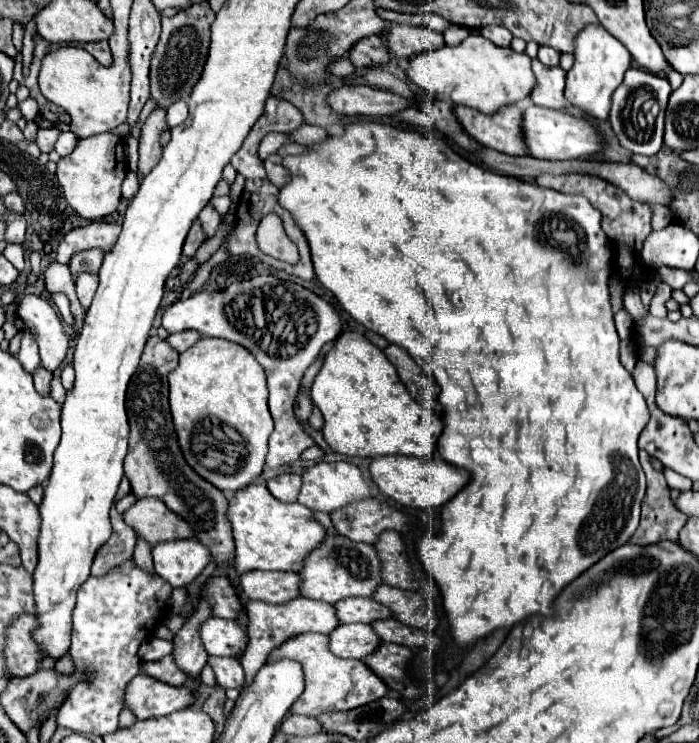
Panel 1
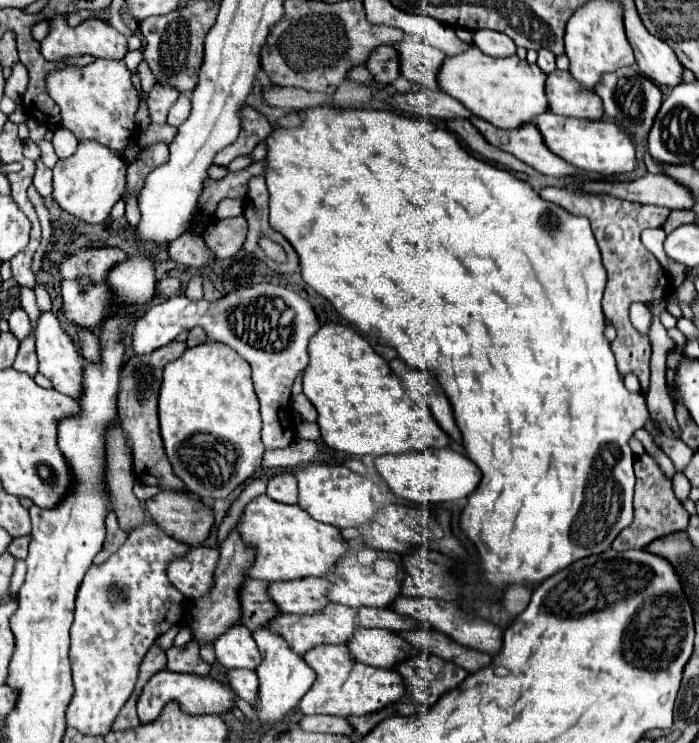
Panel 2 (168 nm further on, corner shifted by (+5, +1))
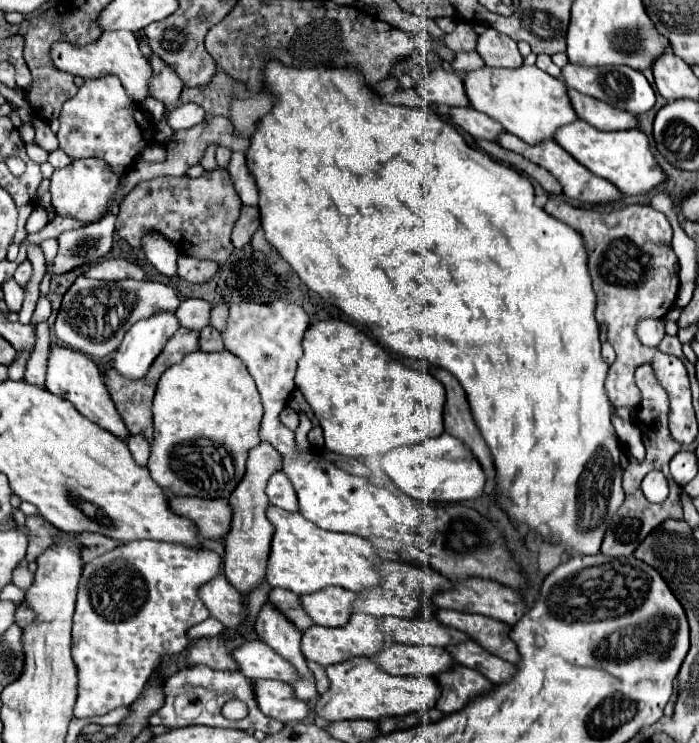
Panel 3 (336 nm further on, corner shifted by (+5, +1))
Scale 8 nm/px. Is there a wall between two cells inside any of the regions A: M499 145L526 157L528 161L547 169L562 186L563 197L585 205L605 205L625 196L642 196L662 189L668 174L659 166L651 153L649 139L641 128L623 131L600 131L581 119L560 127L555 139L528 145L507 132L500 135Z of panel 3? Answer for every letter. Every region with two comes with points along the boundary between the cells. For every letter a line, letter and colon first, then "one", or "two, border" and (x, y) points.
A: two, border (554, 141), (586, 168), (608, 180), (624, 194)

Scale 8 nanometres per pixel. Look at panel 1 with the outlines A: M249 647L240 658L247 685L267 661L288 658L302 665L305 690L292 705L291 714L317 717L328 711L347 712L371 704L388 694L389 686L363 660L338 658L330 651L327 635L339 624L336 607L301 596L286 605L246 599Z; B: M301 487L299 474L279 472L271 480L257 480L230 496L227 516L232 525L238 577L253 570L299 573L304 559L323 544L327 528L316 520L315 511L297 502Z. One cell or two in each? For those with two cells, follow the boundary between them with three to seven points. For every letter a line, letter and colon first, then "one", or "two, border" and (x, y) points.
A: two, border (326, 635), (317, 632), (299, 633), (274, 649), (267, 657), (267, 660)
B: two, border (265, 481), (267, 489), (281, 501), (296, 501)

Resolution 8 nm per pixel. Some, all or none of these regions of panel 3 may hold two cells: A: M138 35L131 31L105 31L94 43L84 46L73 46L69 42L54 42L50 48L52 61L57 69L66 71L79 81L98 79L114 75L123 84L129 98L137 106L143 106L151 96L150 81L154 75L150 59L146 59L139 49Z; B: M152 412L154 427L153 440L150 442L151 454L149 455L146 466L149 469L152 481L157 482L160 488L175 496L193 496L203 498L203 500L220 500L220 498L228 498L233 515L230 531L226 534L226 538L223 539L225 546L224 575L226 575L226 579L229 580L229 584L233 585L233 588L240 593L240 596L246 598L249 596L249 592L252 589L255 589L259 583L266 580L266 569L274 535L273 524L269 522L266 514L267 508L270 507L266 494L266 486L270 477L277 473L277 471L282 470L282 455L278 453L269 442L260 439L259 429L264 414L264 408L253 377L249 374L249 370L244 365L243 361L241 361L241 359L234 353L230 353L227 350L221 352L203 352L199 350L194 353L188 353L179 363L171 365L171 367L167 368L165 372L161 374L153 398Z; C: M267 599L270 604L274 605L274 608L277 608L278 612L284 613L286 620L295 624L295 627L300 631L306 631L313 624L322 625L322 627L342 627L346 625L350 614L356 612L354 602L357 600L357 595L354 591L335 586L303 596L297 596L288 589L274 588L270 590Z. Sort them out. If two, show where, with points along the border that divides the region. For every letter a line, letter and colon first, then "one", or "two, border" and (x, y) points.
A: one
B: two, border (261, 441), (247, 452), (244, 474), (230, 492), (228, 498)
C: two, border (301, 596), (299, 600), (302, 609), (314, 623)

